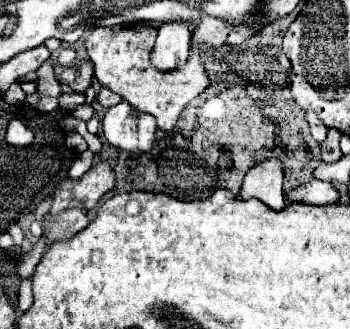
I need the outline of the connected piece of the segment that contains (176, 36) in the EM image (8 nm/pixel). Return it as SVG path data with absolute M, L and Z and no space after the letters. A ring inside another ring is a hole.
M167 21L159 27L159 35L157 35L157 43L155 49L151 53L153 57L153 65L157 69L175 69L175 65L183 65L183 61L187 61L187 53L189 53L189 25L183 21Z

